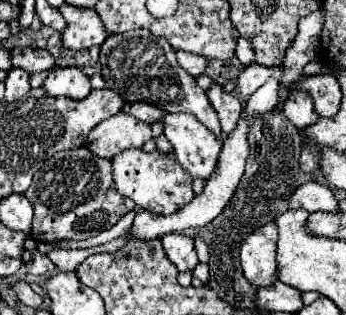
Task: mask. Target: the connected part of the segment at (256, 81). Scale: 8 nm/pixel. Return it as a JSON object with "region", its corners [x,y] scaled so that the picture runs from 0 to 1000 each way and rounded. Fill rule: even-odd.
{"region":[[[725,200],[702,219],[702,232],[691,238],[685,251],[685,283],[702,308],[720,308],[737,295],[743,276],[754,276],[777,244],[801,244],[801,257],[812,251],[812,232],[824,232],[818,206],[806,213],[772,213],[772,206],[743,206],[743,200]]]}

